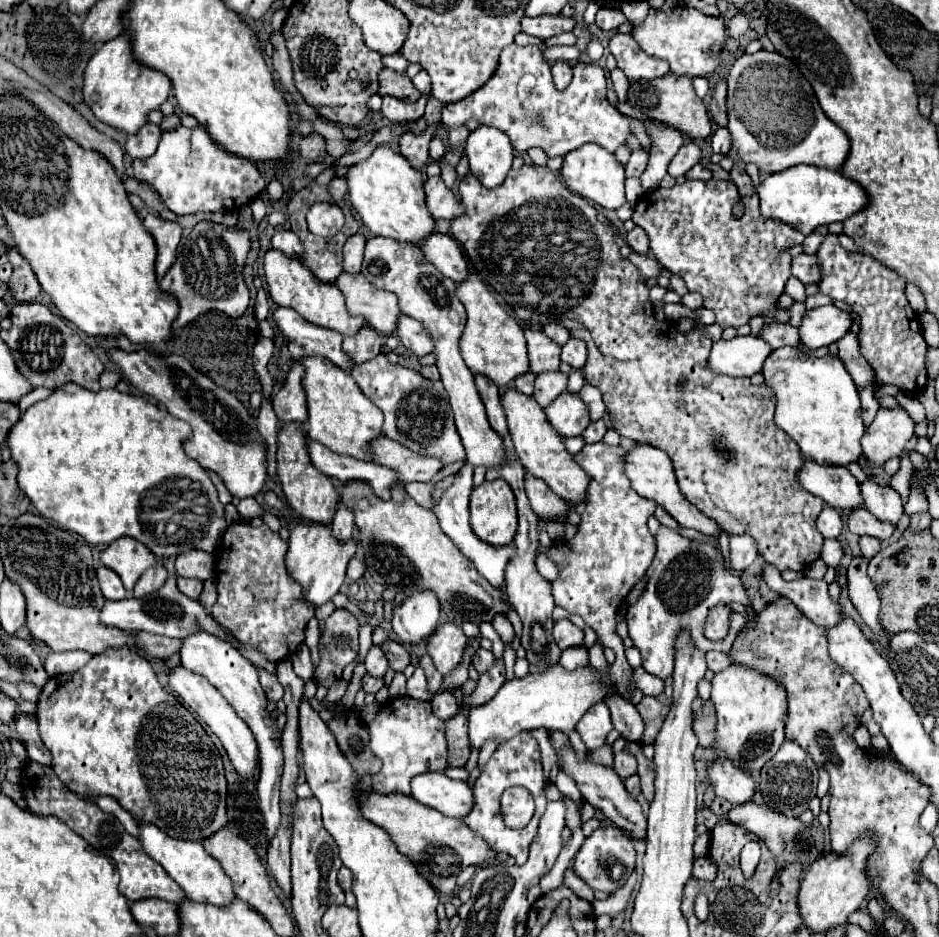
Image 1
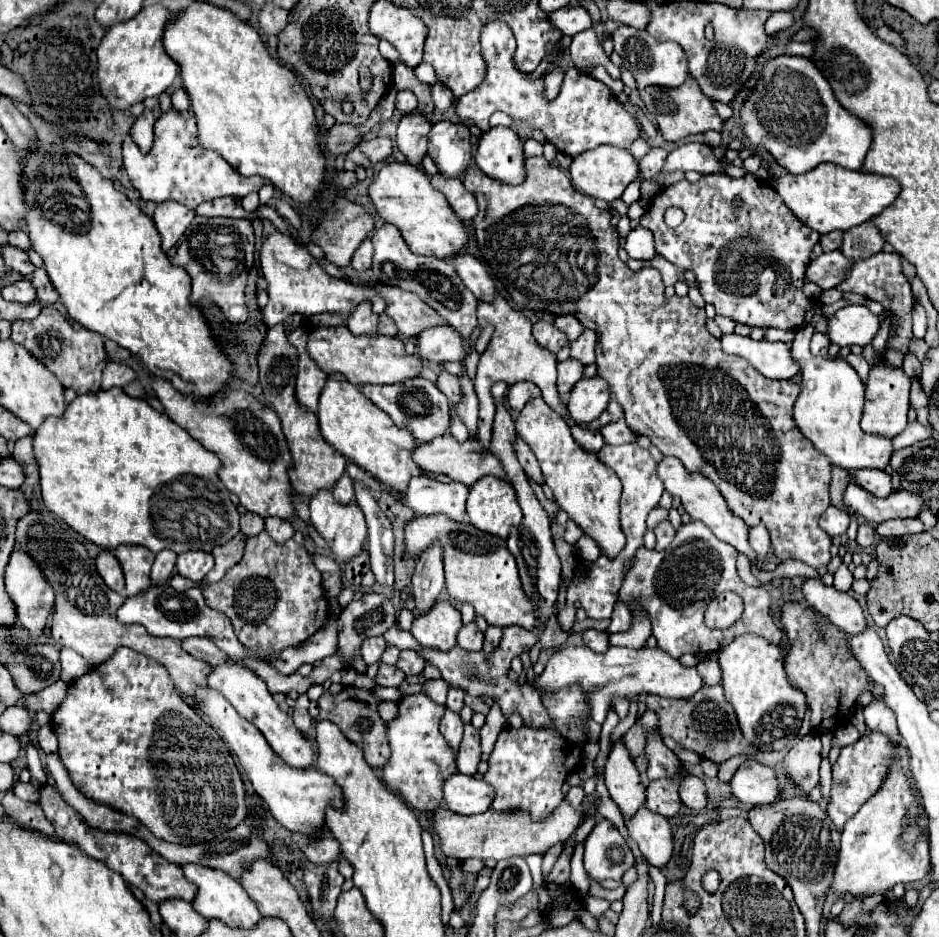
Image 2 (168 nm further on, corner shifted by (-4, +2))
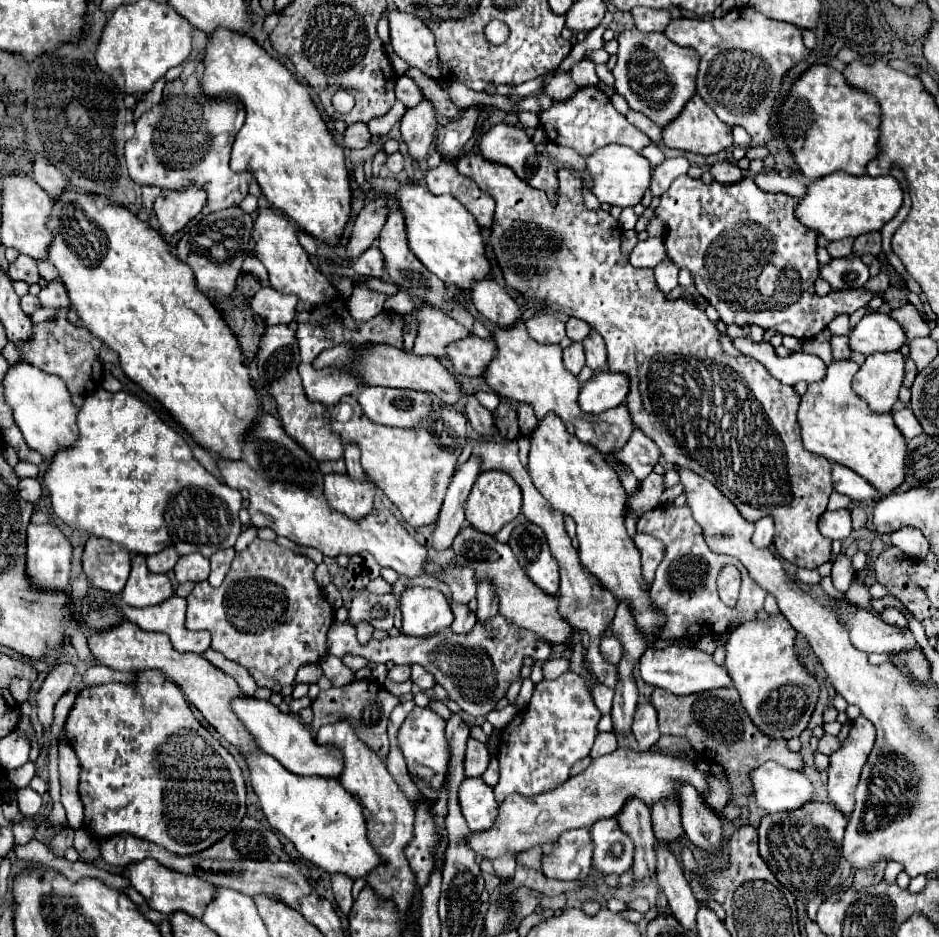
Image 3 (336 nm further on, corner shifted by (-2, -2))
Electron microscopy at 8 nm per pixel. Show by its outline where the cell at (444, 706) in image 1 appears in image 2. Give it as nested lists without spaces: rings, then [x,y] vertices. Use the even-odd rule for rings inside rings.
[[[446,707],[442,721],[440,721],[440,731],[446,737],[446,741],[450,743],[452,749],[458,749],[460,741],[462,741],[462,731],[464,731],[464,723],[460,719],[458,713],[452,713],[452,709]]]

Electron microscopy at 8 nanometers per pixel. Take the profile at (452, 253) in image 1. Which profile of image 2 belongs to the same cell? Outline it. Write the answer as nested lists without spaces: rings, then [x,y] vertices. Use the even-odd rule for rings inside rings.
[[[456,253],[452,255],[452,265],[456,267],[456,273],[464,281],[464,285],[476,295],[480,301],[492,301],[494,299],[494,283],[490,275],[486,273],[484,265],[470,253]]]

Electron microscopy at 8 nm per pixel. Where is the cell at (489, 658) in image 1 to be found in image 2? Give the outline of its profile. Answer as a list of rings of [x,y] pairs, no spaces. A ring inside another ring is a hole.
[[[470,623],[470,625],[464,625],[458,633],[458,645],[466,651],[472,651],[472,653],[478,653],[482,651],[482,645],[484,645],[484,635],[478,631],[476,623]]]

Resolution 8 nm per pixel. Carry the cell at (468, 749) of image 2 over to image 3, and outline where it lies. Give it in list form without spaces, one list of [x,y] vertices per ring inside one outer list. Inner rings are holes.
[[[470,737],[466,747],[466,761],[464,761],[466,777],[480,777],[486,771],[488,763],[490,763],[490,753],[486,745]]]

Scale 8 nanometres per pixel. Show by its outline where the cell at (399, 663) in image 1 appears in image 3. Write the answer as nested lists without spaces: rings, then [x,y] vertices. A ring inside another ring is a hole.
[[[412,665],[412,683],[418,685],[420,689],[428,691],[428,689],[432,689],[436,685],[436,679],[426,669],[422,669],[420,665],[416,665],[416,667]]]

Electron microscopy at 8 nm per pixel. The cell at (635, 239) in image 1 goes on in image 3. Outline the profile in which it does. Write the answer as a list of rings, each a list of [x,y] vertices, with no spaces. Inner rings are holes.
[[[648,237],[644,241],[638,241],[634,251],[630,253],[630,263],[636,269],[654,269],[664,259],[666,259],[664,239],[658,237]]]

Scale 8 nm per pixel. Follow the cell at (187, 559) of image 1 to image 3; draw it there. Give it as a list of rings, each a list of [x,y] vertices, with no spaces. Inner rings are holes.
[[[202,553],[182,555],[174,567],[174,575],[178,583],[204,581],[210,575],[210,561]]]

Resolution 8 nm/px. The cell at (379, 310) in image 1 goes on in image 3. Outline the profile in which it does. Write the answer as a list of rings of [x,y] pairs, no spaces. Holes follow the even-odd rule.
[[[426,305],[416,309],[412,315],[404,315],[406,323],[412,319],[420,321],[420,331],[416,337],[416,351],[414,351],[416,355],[432,355],[436,359],[446,359],[448,345],[464,337],[470,337],[470,331],[464,325],[456,323],[442,311],[430,309]]]

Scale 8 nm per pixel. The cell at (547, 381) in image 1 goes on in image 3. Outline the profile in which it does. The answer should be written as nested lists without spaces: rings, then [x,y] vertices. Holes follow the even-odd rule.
[[[572,343],[570,347],[564,349],[564,365],[574,375],[582,371],[584,367],[584,345],[582,343]]]

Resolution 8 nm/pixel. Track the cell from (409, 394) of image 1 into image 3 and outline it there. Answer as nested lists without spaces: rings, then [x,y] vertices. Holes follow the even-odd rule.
[[[362,387],[358,403],[372,421],[394,427],[414,427],[432,411],[430,395],[410,389]]]

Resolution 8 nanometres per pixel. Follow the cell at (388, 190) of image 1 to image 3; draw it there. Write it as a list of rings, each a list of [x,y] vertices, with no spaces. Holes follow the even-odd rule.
[[[406,185],[398,193],[400,211],[406,217],[408,245],[420,263],[430,269],[444,285],[454,285],[458,291],[470,291],[476,281],[490,275],[490,261],[482,241],[480,225],[474,215],[452,195],[432,195],[426,187]]]

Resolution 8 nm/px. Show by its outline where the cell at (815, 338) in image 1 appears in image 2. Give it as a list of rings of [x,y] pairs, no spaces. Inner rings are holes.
[[[846,305],[828,319],[826,337],[830,343],[844,345],[866,345],[872,341],[880,327],[878,315],[872,315],[862,305]]]

